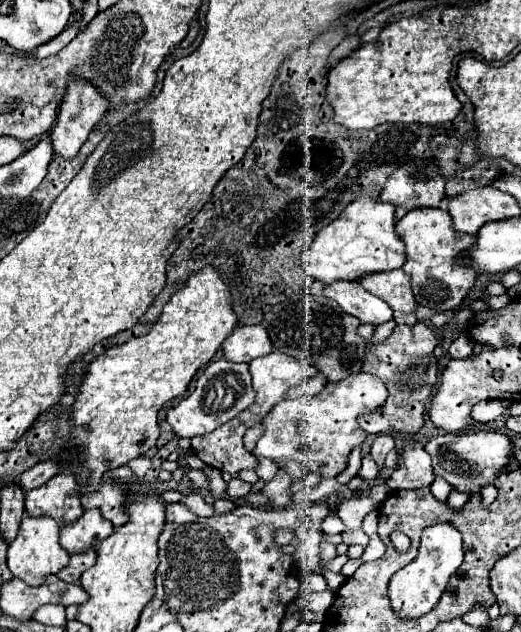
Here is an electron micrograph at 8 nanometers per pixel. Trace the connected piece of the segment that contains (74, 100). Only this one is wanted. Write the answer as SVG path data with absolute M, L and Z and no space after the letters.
M71 80L67 86L67 94L65 100L59 108L59 118L51 130L51 144L53 144L53 152L57 158L75 158L75 154L79 152L79 148L83 146L83 142L87 140L89 132L93 130L93 126L101 120L101 116L105 114L105 110L109 108L109 102L89 84L83 80Z

